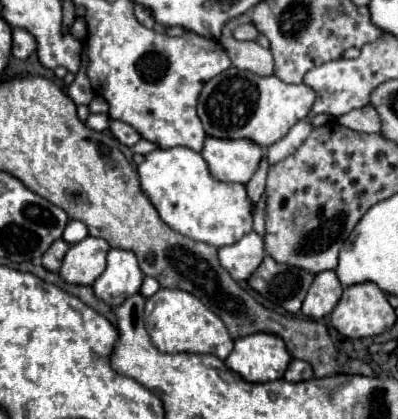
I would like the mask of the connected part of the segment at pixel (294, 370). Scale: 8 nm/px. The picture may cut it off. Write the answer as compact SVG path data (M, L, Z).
M291 360L285 376L283 376L287 382L303 382L303 380L311 380L313 378L313 370L307 362L303 360Z

